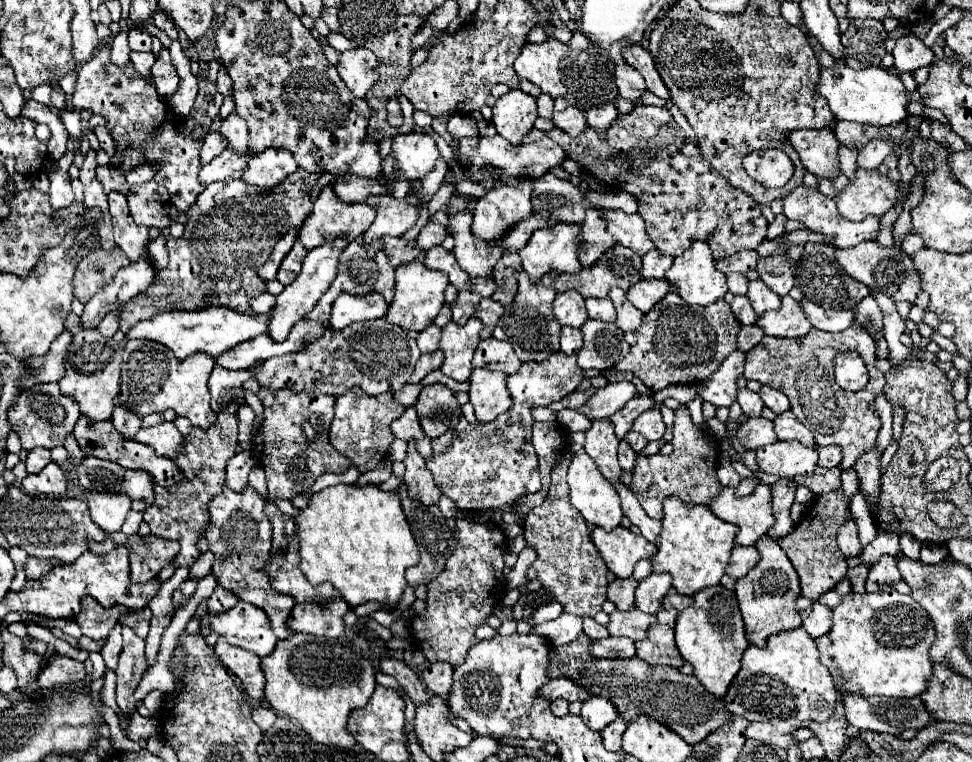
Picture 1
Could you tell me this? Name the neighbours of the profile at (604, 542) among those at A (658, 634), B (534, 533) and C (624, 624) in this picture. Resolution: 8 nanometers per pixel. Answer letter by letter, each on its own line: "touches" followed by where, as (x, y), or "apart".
A: apart
B: touches (598, 552)
C: apart

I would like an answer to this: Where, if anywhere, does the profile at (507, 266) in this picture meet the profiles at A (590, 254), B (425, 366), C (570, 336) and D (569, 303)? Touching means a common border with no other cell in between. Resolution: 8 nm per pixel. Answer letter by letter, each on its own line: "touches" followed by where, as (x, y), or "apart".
A: apart
B: apart
C: apart
D: apart

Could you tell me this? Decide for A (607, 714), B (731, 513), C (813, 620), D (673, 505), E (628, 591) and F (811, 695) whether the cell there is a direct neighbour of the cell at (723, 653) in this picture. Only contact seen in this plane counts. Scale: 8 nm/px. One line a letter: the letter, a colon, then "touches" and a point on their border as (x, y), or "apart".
A: apart
B: apart
C: apart
D: touches (705, 587)
E: apart
F: touches (736, 672)

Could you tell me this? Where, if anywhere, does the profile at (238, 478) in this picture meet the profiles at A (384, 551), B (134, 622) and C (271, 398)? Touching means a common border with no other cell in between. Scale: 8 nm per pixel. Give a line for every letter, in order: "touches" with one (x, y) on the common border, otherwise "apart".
A: apart
B: apart
C: touches (253, 457)

